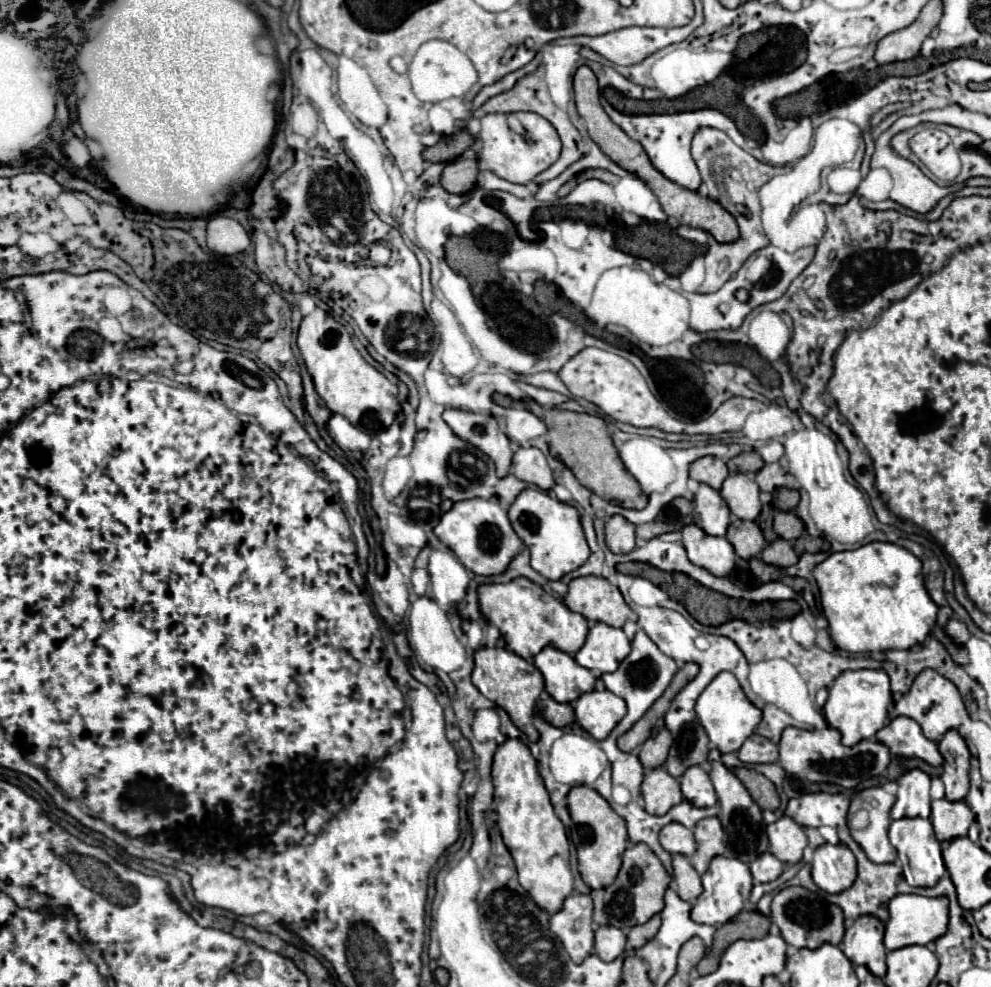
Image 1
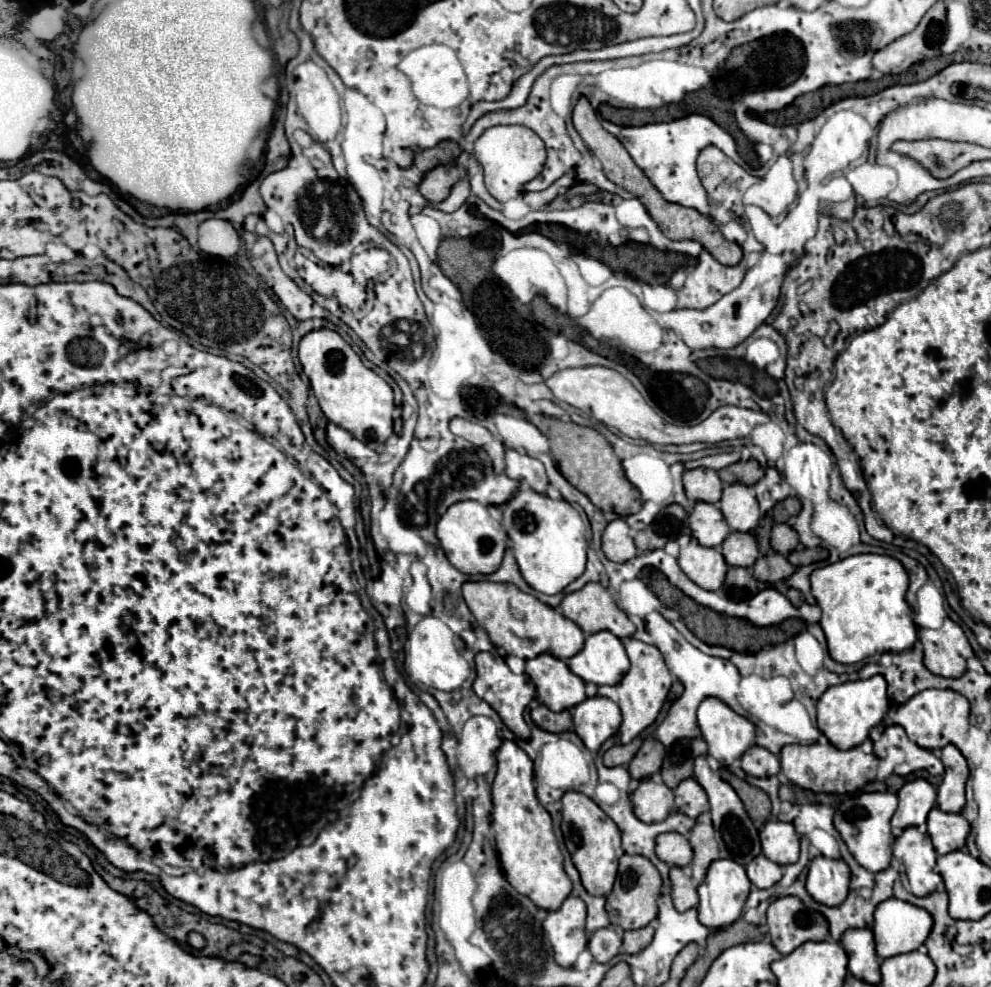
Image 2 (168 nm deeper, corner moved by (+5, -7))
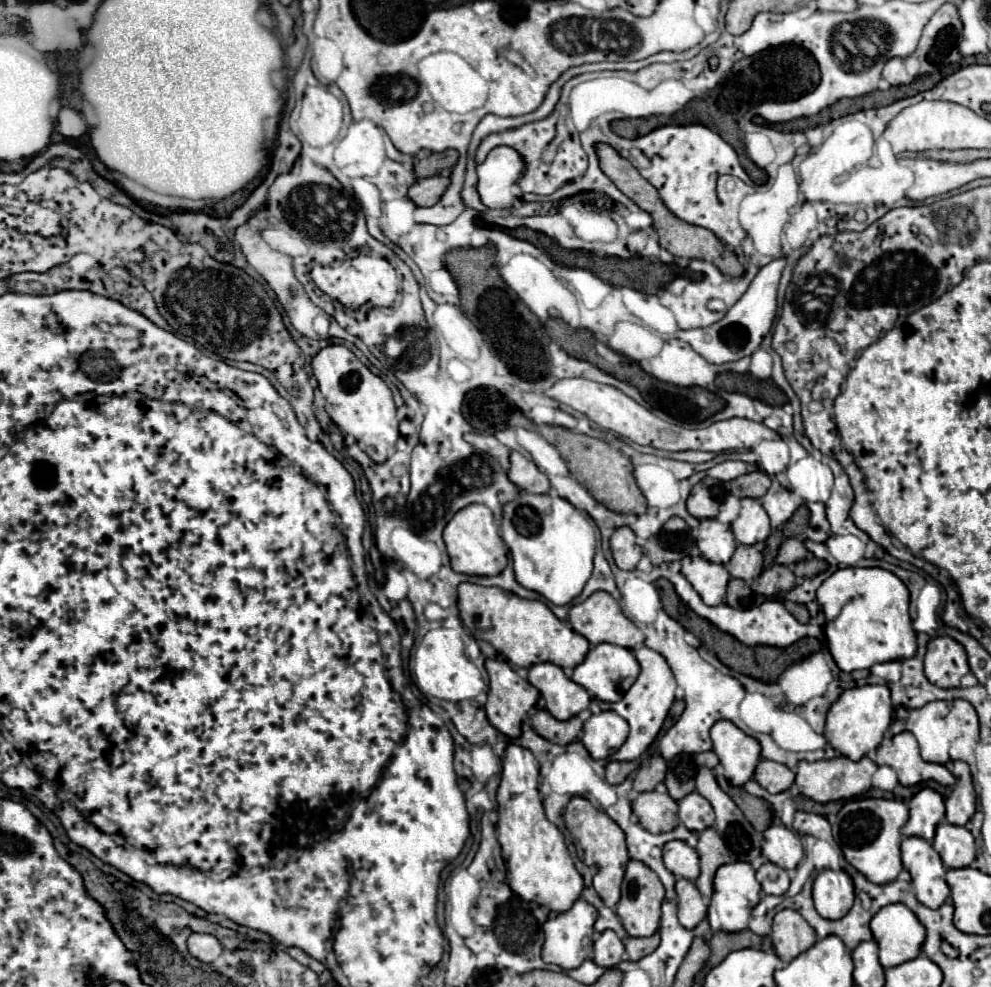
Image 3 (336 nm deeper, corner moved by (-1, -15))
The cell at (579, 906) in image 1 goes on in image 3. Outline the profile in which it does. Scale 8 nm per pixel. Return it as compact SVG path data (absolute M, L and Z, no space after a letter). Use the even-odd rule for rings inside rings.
M577 899L575 905L569 911L549 917L543 923L545 941L543 941L543 947L541 947L541 959L545 963L555 963L563 969L577 969L593 951L593 939L591 937L593 937L595 919L597 919L597 911L585 899Z

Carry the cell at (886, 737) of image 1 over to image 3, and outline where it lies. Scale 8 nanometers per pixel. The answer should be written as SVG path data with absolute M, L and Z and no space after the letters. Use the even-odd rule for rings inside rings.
M903 731L891 739L889 745L881 745L875 757L877 765L891 767L901 785L917 785L921 781L937 781L941 785L953 785L955 777L945 765L927 763L919 755L917 739L909 731Z

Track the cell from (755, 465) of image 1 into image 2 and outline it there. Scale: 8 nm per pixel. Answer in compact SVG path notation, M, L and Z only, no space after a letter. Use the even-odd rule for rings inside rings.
M749 459L749 461L739 461L739 463L733 463L725 469L719 471L721 475L721 481L723 483L745 483L745 485L755 485L761 477L763 477L763 467L755 461L755 459Z

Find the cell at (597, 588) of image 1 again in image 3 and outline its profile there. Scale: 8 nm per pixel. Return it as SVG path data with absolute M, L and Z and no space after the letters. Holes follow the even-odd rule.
M597 591L593 593L589 599L585 599L581 605L571 607L569 611L569 625L583 635L591 645L599 645L599 643L615 643L619 647L625 649L635 649L639 645L643 645L645 635L639 627L635 627L635 623L631 623L631 619L627 619L619 607L619 603L605 591Z

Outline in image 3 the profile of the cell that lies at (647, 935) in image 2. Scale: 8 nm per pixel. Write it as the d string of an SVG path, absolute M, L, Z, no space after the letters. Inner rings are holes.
M659 933L651 935L651 937L645 937L645 939L627 937L627 941L625 941L625 951L627 951L631 961L639 961L641 957L655 951L655 947L659 947Z

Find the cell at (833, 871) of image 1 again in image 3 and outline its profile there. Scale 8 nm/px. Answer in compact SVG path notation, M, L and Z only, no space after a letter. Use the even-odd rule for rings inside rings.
M819 871L813 881L815 909L825 919L841 919L855 899L853 881L845 871Z

